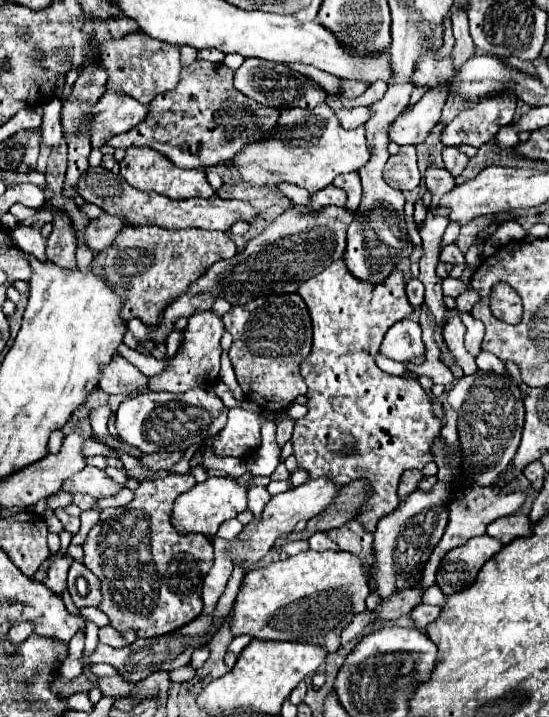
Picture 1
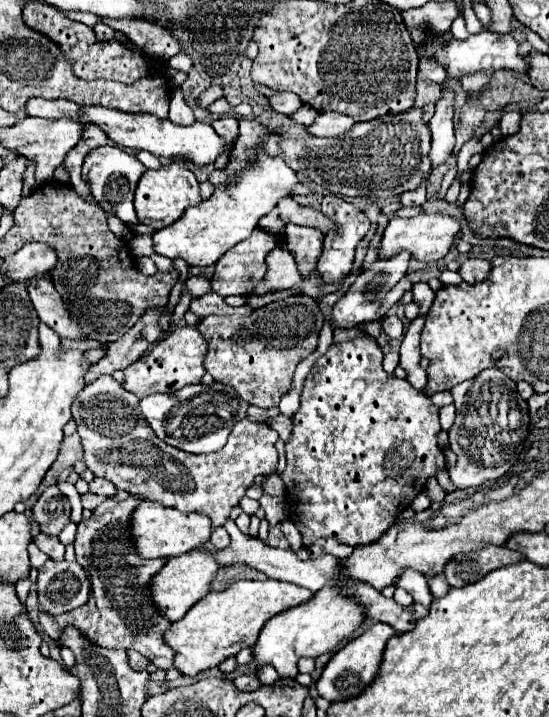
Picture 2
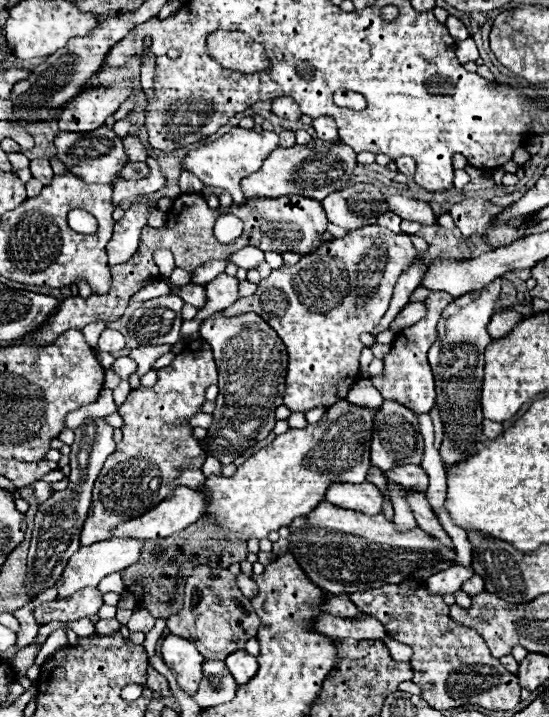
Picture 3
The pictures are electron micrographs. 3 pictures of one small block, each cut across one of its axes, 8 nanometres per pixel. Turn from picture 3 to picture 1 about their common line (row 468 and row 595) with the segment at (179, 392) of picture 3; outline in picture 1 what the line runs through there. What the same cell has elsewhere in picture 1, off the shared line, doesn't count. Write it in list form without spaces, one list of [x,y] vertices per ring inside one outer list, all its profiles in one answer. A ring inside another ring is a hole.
[[[168,474],[166,478],[140,482],[134,490],[134,500],[124,508],[102,510],[100,522],[92,526],[88,538],[84,540],[84,564],[100,580],[102,602],[100,610],[108,616],[110,626],[132,644],[138,638],[156,638],[168,634],[198,618],[202,612],[202,582],[214,564],[212,540],[202,534],[178,534],[170,522],[170,512],[174,500],[196,484],[194,476],[188,474]]]

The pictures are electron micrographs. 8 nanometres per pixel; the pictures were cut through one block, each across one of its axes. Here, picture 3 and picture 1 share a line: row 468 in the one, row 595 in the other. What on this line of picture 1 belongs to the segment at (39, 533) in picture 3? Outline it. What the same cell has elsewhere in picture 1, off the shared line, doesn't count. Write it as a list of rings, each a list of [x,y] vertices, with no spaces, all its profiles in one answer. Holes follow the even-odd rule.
[[[76,560],[68,570],[68,590],[72,594],[72,602],[78,608],[98,606],[102,600],[100,580],[82,562],[76,562]]]

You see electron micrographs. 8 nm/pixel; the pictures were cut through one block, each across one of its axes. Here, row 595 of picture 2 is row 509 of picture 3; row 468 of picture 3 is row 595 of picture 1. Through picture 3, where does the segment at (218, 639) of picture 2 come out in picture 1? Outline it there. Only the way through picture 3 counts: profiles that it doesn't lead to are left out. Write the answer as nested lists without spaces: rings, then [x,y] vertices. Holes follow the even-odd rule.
[[[306,552],[298,556],[288,556],[286,560],[272,562],[264,568],[250,570],[240,584],[234,614],[230,620],[230,632],[234,636],[248,634],[252,638],[268,638],[268,640],[290,640],[290,642],[316,642],[324,644],[328,652],[336,652],[340,648],[340,632],[352,622],[354,614],[366,610],[366,596],[370,594],[370,586],[366,582],[366,572],[362,568],[360,558],[348,552]]]

